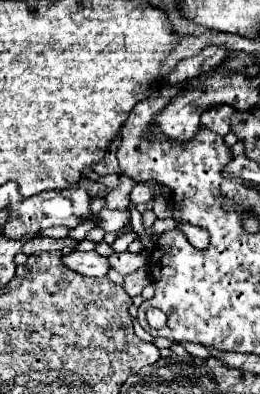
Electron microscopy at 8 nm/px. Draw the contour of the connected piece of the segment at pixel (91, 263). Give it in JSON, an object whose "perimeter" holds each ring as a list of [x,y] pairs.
{"perimeter":[[[72,251],[64,255],[64,263],[72,271],[88,277],[106,277],[108,271],[112,269],[108,263],[108,257],[102,257],[96,251]]]}

